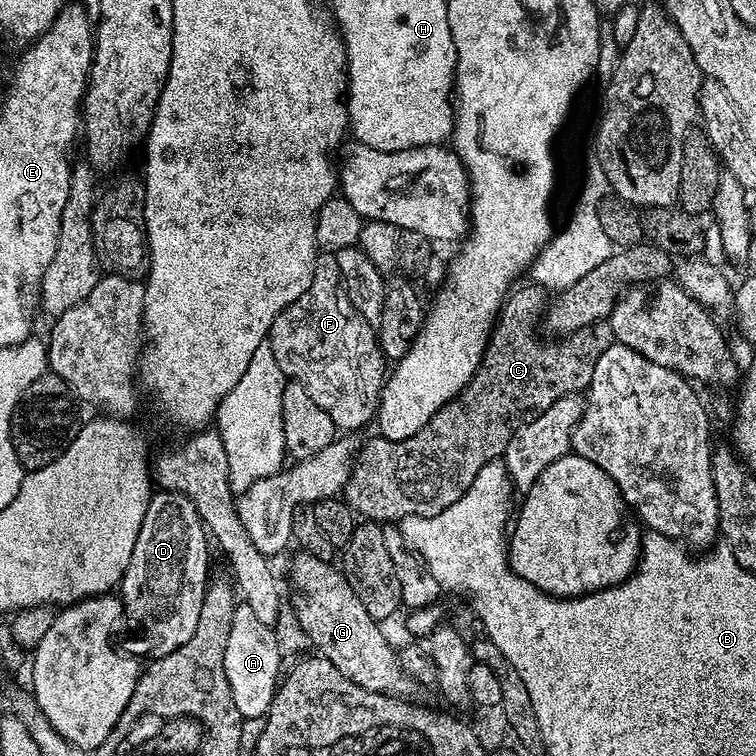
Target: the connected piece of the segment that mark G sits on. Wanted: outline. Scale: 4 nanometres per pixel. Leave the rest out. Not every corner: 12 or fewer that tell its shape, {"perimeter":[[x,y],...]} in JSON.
{"perimeter":[[292,560],[296,620],[358,686],[415,697],[343,571]]}

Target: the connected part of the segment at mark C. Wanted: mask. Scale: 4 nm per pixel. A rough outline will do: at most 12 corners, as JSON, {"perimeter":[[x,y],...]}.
{"perimeter":[[539,284],[503,301],[478,370],[410,438],[363,441],[343,499],[432,516],[558,398],[587,389],[606,322],[543,344]]}

